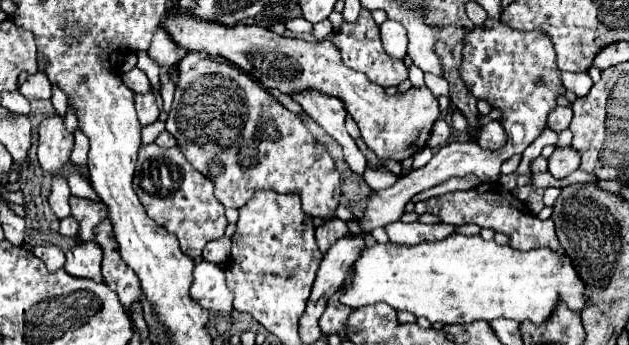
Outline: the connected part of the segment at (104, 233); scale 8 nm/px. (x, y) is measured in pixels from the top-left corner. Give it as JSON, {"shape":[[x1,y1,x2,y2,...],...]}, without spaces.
{"shape":[[103,220,95,228,93,242,97,242,103,250,103,262,101,262,103,282,117,292,121,306,125,308,125,312,129,312,129,318,131,318,133,304,141,302,141,282,137,280,137,274,121,260,117,242,113,236,113,226,109,220]]}

